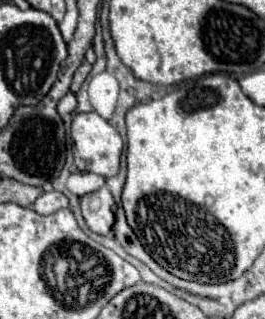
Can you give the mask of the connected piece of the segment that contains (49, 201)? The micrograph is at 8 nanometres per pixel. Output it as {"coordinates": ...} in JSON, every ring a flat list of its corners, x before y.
{"coordinates":[[49,190,49,192,43,192,35,202,33,202,33,210,37,212,37,214,43,214,43,216,47,216,47,214,53,214,53,212,57,212,57,210,61,210,61,208,67,208,67,198,61,194,61,192,57,192,57,190]]}

